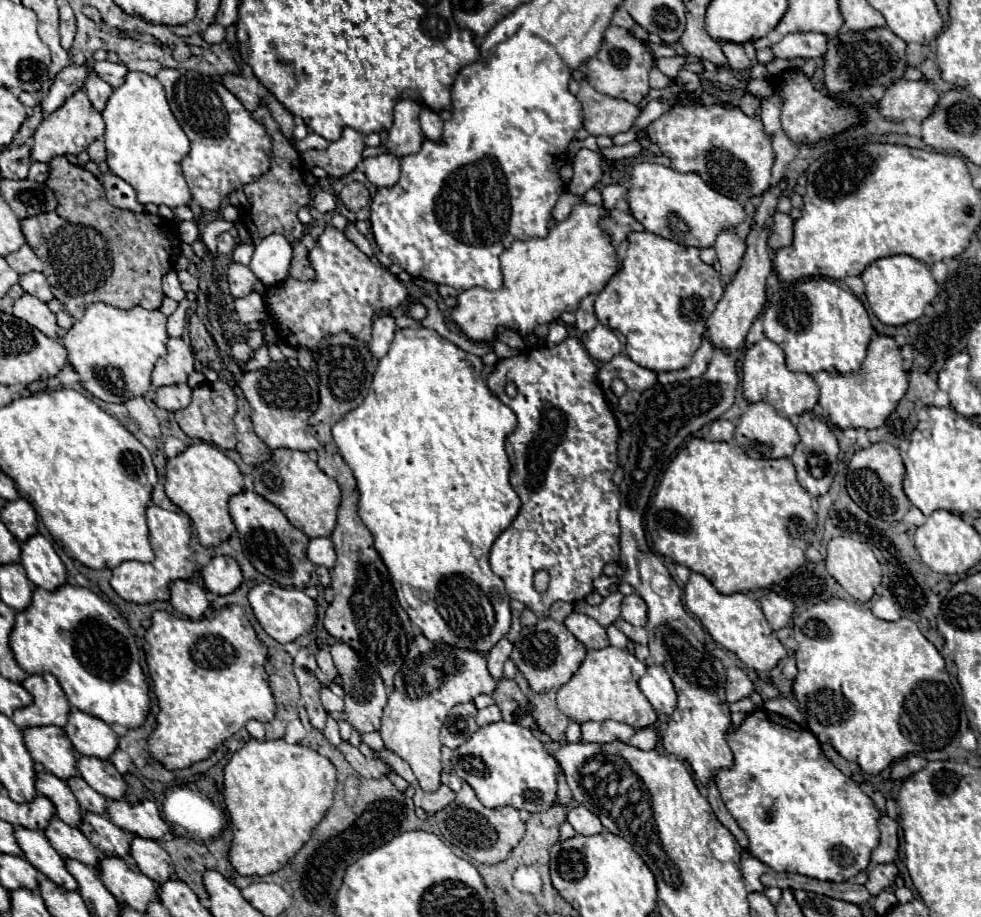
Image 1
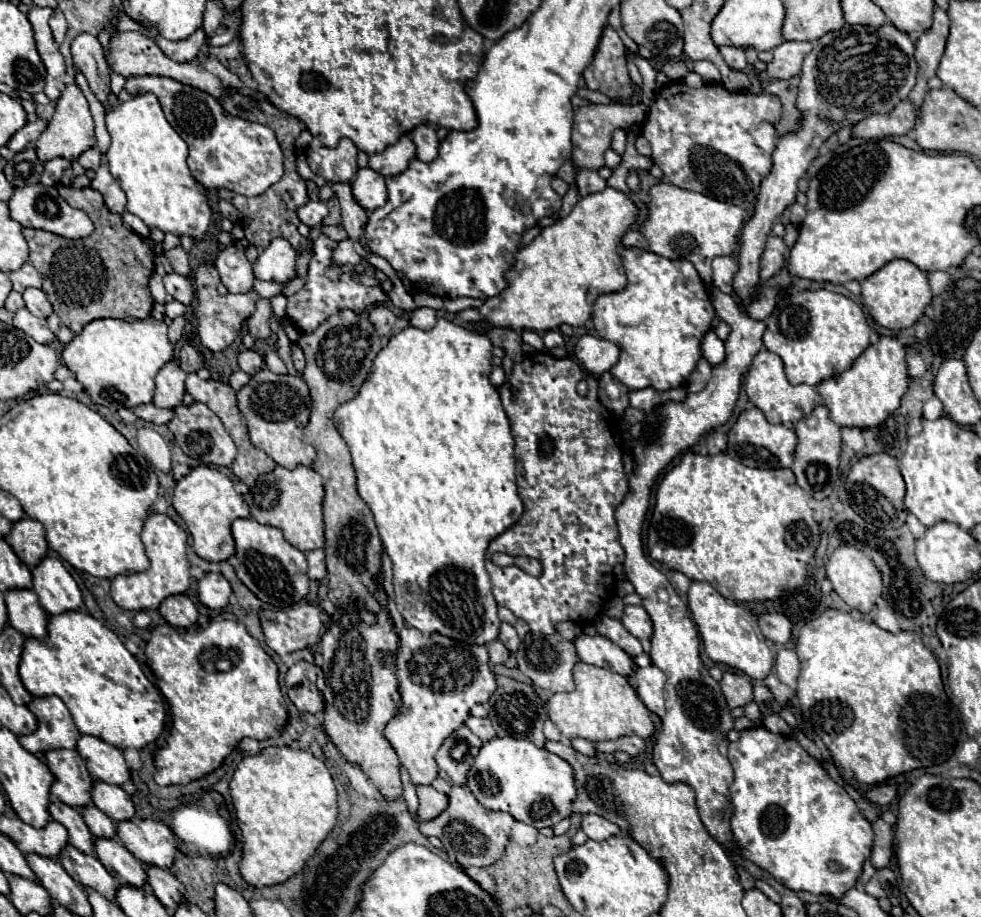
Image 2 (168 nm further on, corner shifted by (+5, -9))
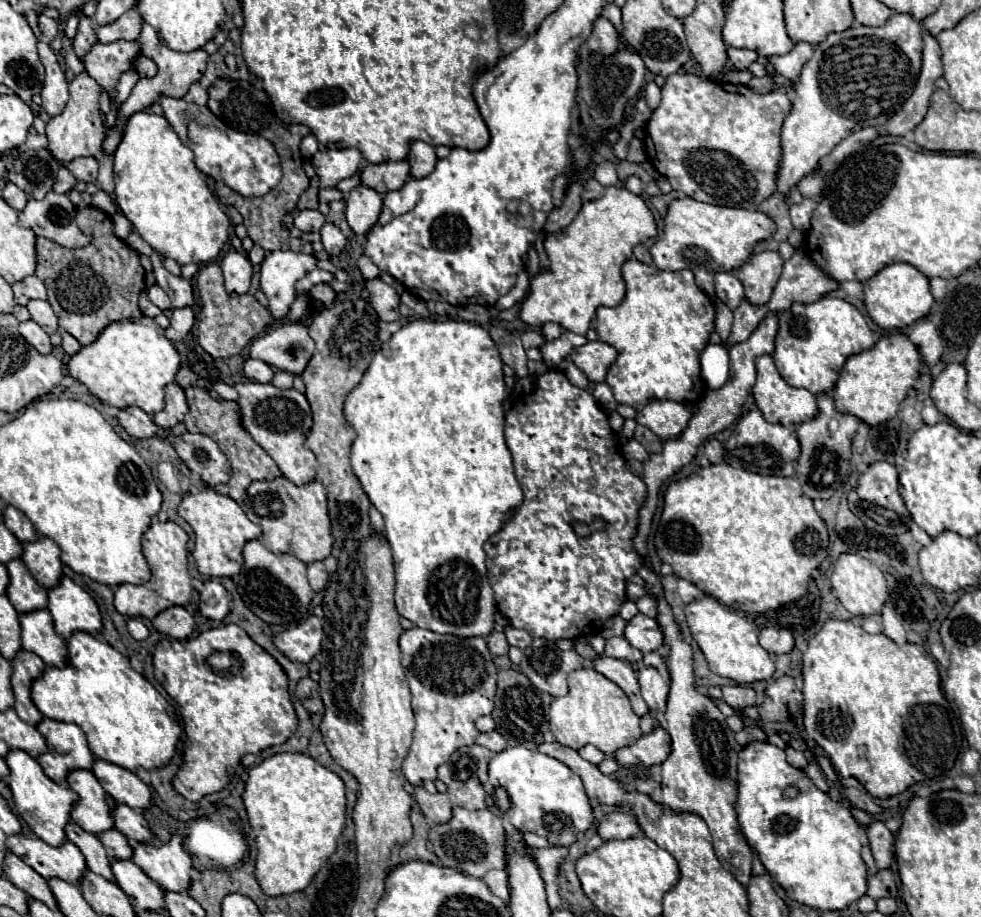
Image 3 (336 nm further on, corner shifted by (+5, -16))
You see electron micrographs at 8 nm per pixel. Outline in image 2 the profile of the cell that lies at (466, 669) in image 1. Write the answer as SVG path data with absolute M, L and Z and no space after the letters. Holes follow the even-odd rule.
M404 627L400 631L400 653L396 657L396 669L398 669L398 681L400 681L400 699L402 699L402 715L394 717L386 725L386 737L396 749L402 767L408 769L410 779L414 785L430 785L438 777L438 765L436 765L436 751L440 745L458 729L464 725L464 721L470 717L470 707L476 703L486 703L490 695L496 691L496 679L490 667L488 649L486 645L468 645L454 641L446 635L432 633L422 635L414 627Z

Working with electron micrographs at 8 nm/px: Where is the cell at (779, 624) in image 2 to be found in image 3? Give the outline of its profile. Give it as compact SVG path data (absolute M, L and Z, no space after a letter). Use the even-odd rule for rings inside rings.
M764 628L760 632L760 646L770 654L788 654L794 649L794 638L786 628Z

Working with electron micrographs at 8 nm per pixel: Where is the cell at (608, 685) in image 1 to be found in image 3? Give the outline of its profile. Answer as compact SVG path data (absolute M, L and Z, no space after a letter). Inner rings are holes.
M580 668L568 674L568 686L568 694L554 698L548 714L550 730L560 744L574 750L592 744L606 756L612 756L618 748L628 746L642 736L640 718L632 712L628 696L612 680L598 674L594 668Z

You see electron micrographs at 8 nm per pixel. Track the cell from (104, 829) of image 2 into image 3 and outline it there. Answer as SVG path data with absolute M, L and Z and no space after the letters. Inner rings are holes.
M110 828L108 832L102 832L98 836L102 846L108 852L110 860L126 860L132 856L132 846L124 834L120 834L116 828Z

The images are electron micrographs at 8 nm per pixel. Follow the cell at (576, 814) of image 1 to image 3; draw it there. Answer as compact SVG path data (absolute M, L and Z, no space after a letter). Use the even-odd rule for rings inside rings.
M612 812L608 816L604 816L598 822L598 836L608 842L608 840L626 840L632 838L636 834L640 834L640 826L636 822L636 818L630 812Z

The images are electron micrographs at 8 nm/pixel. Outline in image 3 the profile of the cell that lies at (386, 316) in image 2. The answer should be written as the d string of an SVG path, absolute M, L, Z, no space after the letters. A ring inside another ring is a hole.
M376 278L376 280L368 280L366 282L366 290L370 292L372 308L376 310L376 314L380 316L380 320L394 322L394 320L400 318L400 314L398 314L400 296L396 294L396 290L392 286L388 286L380 278Z

